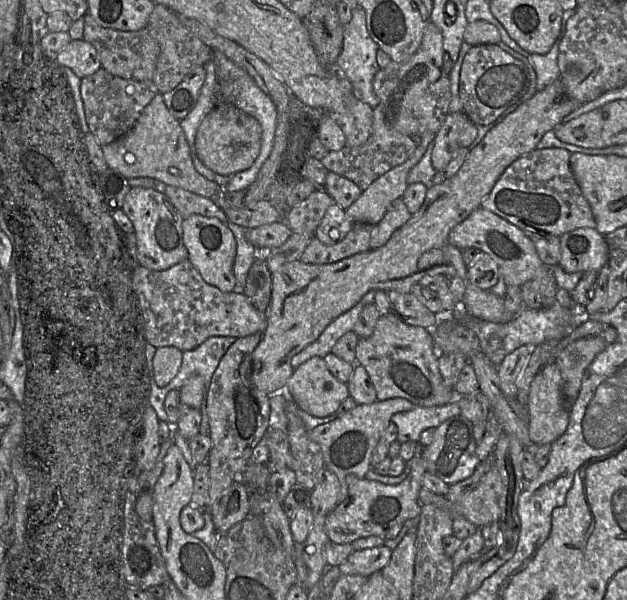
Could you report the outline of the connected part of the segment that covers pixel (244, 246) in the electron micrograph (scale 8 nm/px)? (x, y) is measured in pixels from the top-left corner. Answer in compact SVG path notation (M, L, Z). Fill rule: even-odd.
M230 220L226 221L226 225L233 232L237 243L236 257L233 266L234 275L236 277L234 291L237 293L243 293L247 273L252 263L259 255L259 251L247 241L245 237L246 228L235 224Z

